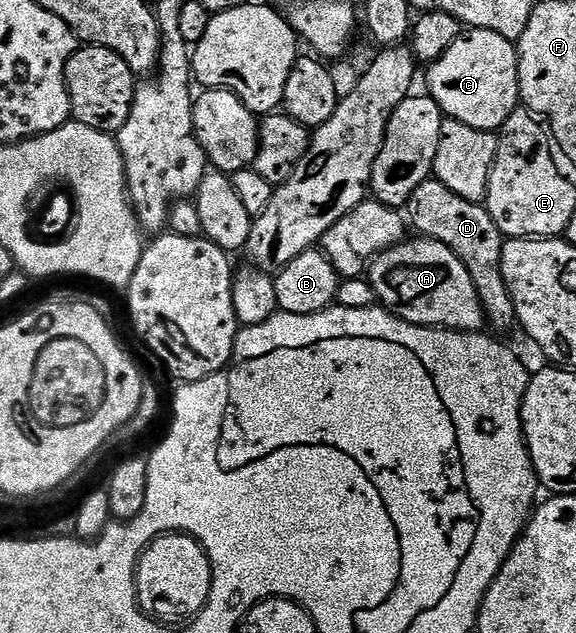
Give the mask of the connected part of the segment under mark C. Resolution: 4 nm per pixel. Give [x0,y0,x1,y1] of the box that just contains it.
[428,28,521,132]

